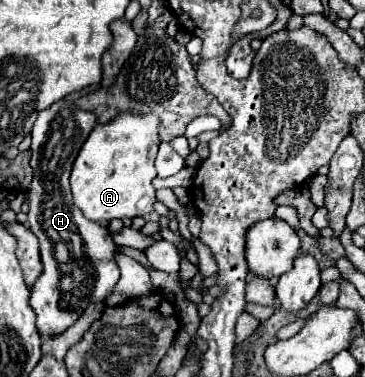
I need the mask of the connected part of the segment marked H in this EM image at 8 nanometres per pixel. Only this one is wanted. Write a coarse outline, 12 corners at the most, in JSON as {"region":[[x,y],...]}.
{"region":[[69,100],[31,130],[27,226],[41,336],[119,280],[117,244],[73,204],[69,172],[97,118]]}

